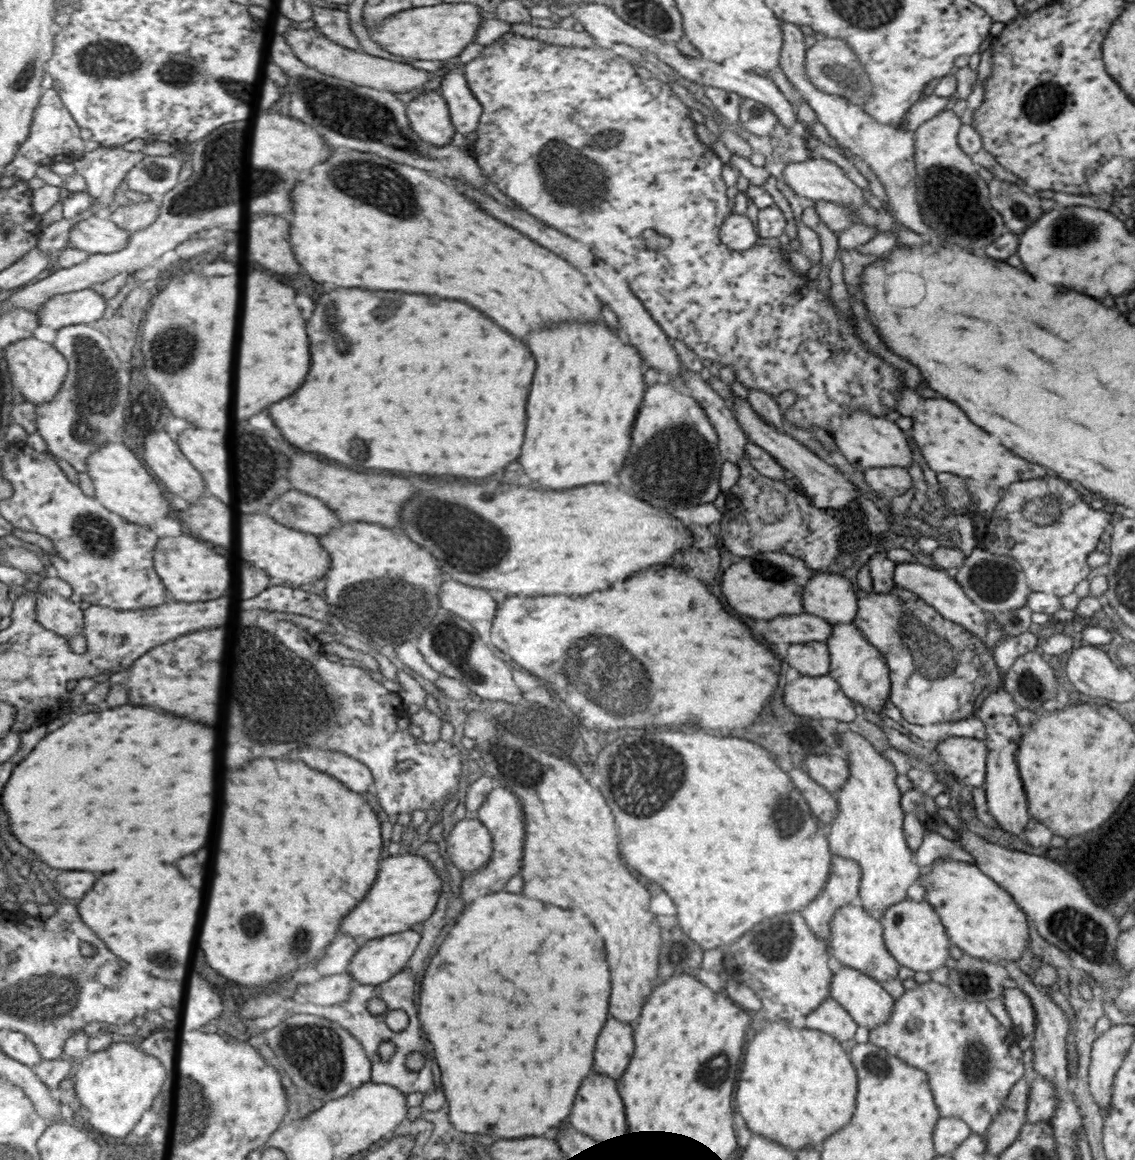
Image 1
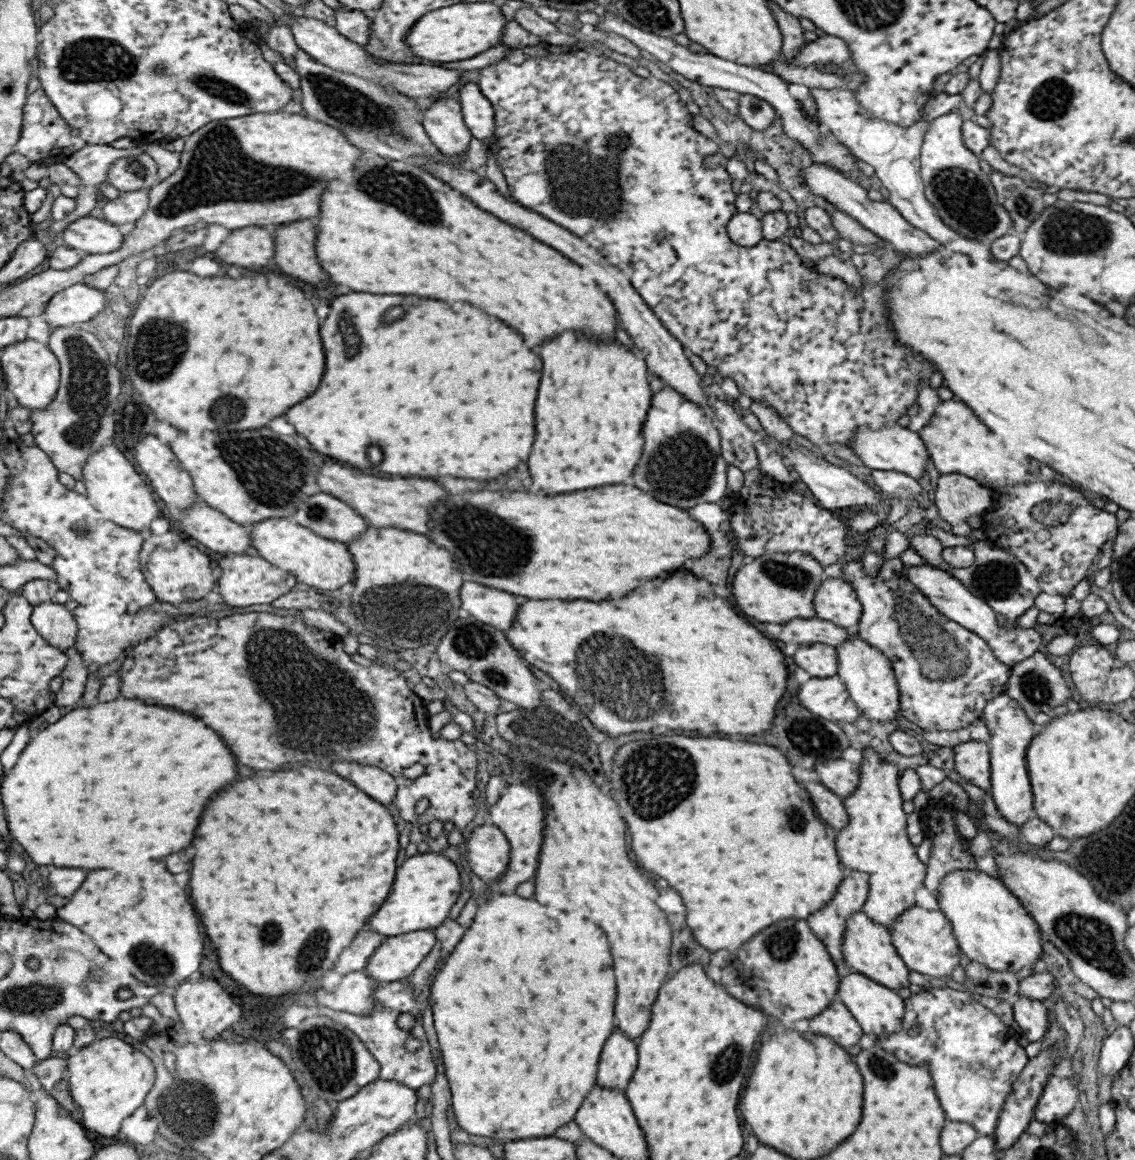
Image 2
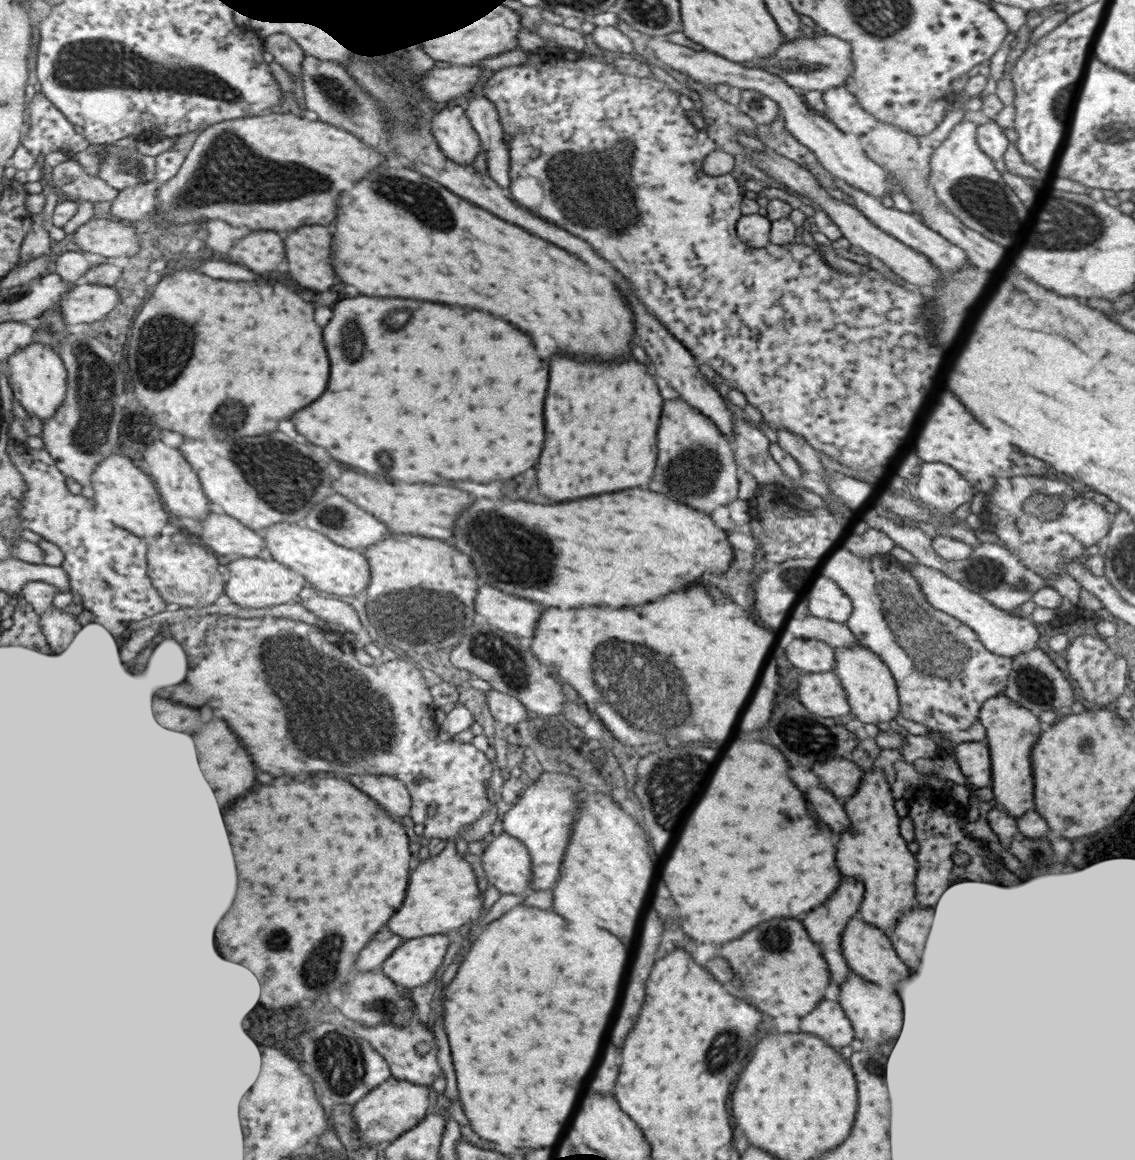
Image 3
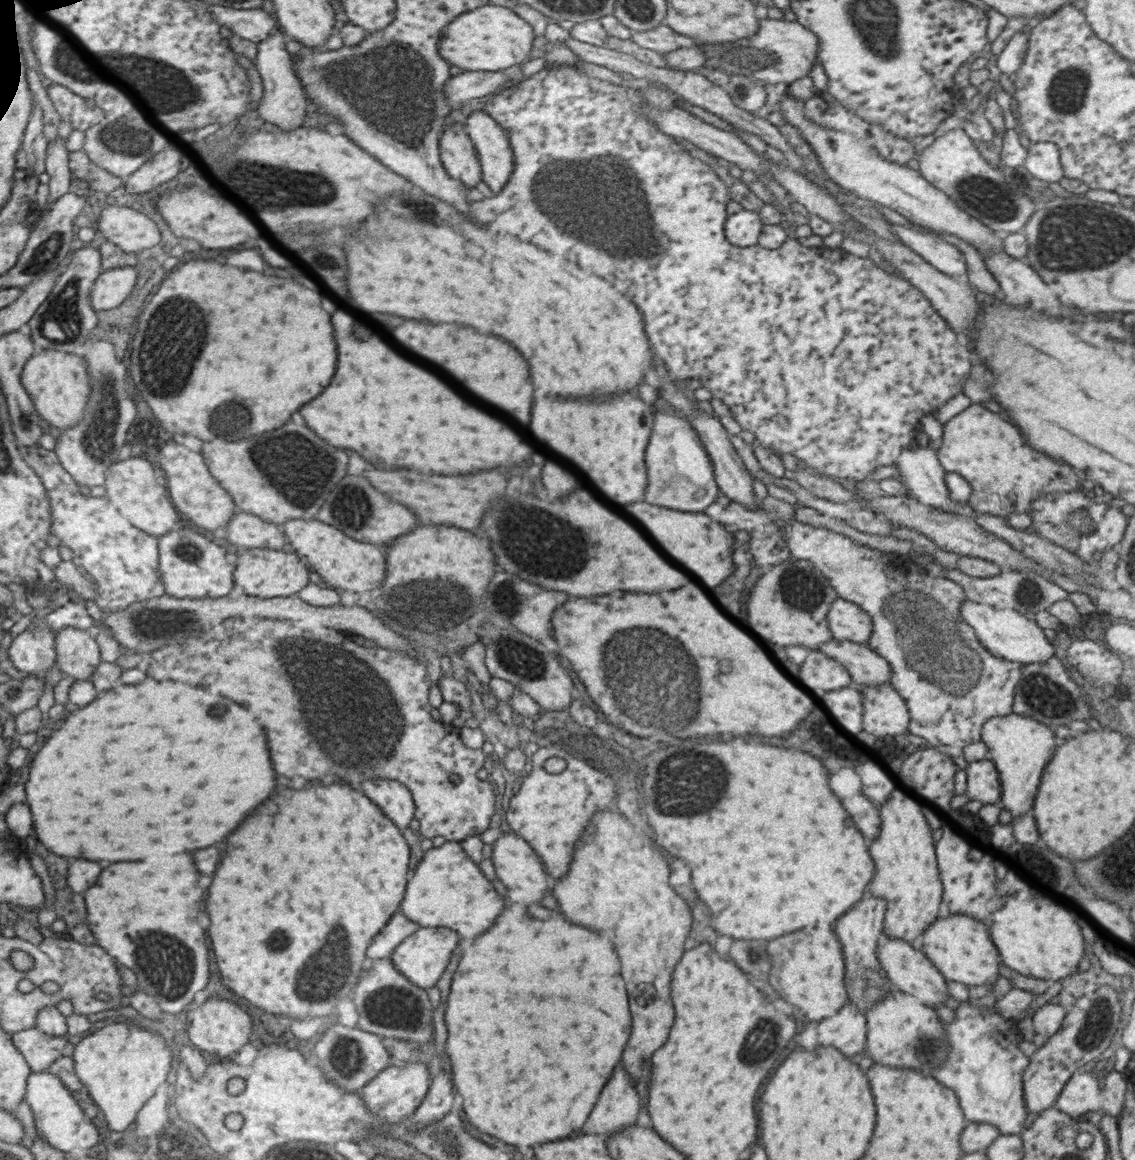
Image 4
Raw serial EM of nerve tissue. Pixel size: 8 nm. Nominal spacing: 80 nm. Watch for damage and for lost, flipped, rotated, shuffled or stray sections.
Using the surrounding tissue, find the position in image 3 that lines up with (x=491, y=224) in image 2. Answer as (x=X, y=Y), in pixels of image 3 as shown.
(x=494, y=226)

